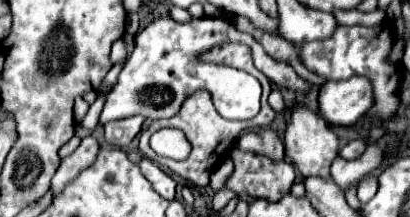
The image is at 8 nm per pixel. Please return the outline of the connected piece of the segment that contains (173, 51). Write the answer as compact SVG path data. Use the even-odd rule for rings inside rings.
M161 17L149 23L143 31L135 35L135 49L125 61L119 73L117 85L105 97L99 123L105 125L109 121L127 119L133 115L141 115L145 119L171 117L179 111L183 99L191 95L195 89L207 89L211 93L219 115L225 115L227 119L239 119L239 121L253 119L259 113L259 99L261 99L259 81L241 69L235 69L223 63L199 61L199 55L223 43L247 45L251 49L255 67L259 67L259 71L265 73L277 85L289 87L293 91L309 91L309 83L299 79L287 63L279 63L271 59L251 35L239 33L231 21L201 17L189 23L177 23L171 17Z

